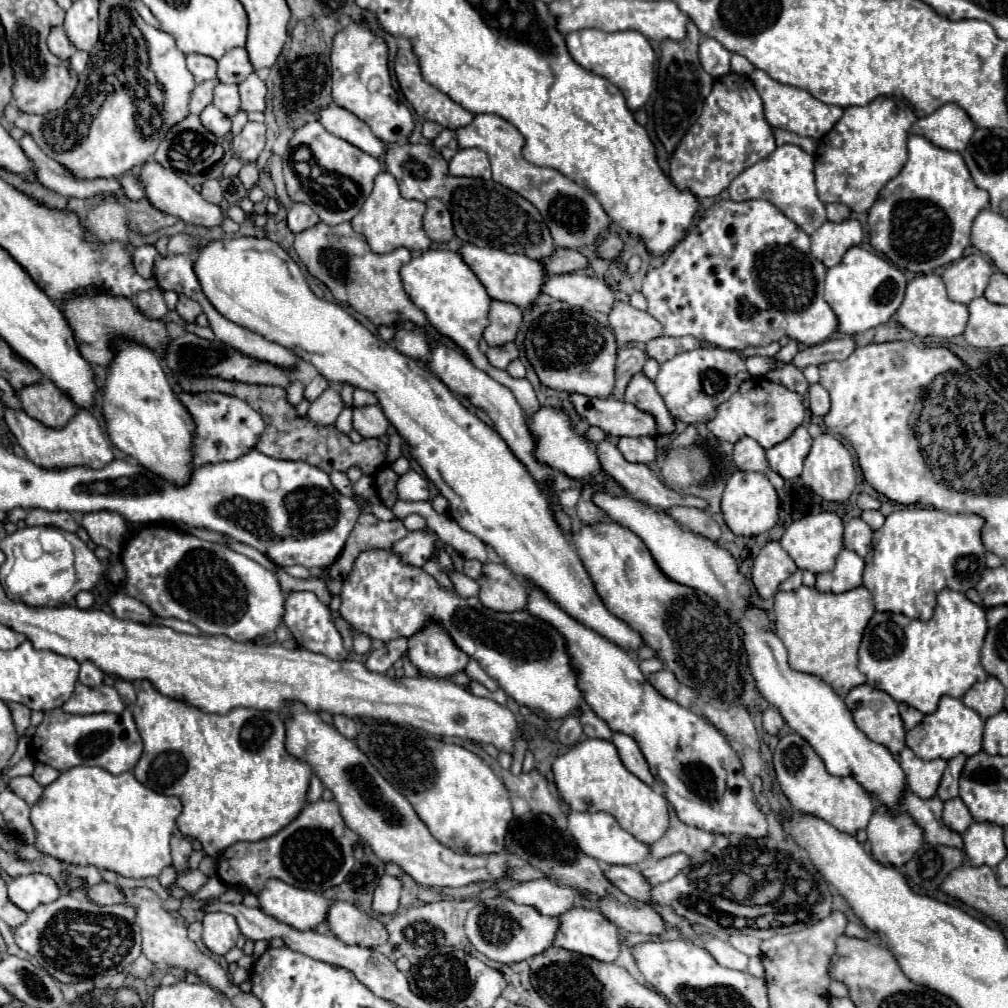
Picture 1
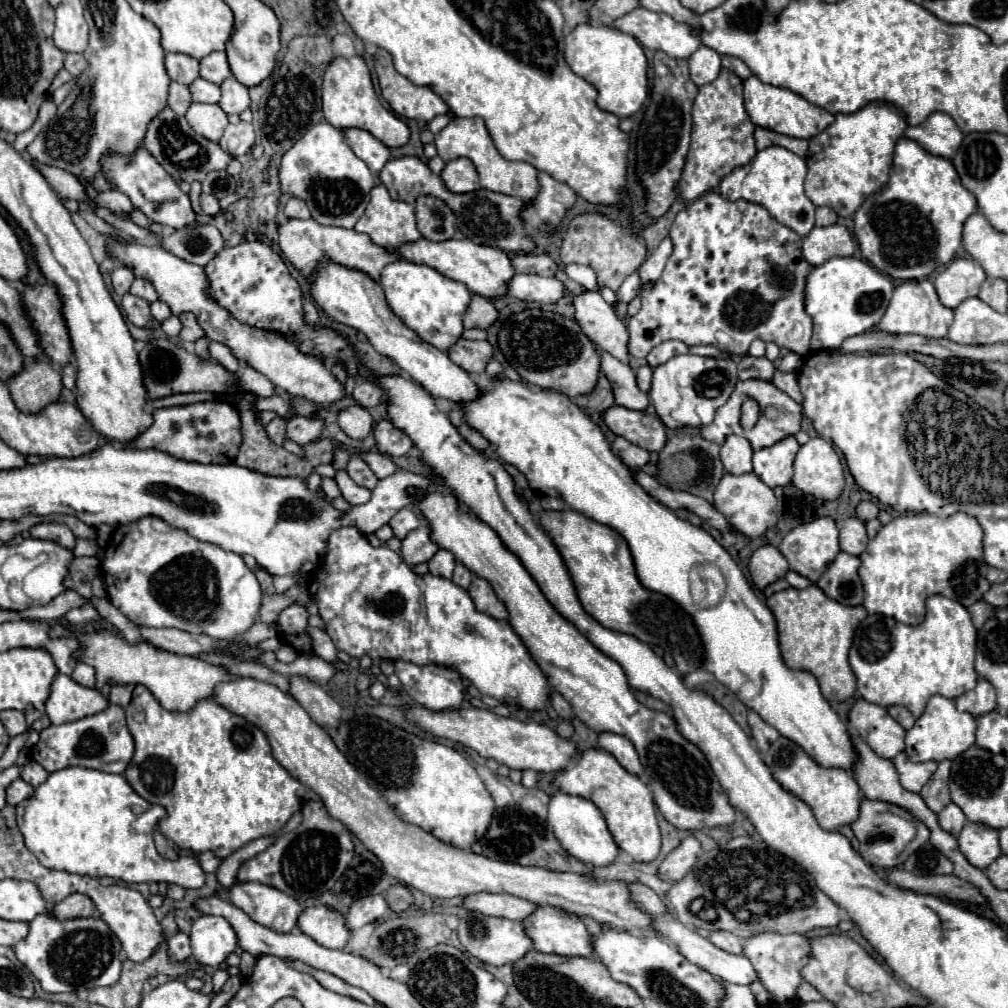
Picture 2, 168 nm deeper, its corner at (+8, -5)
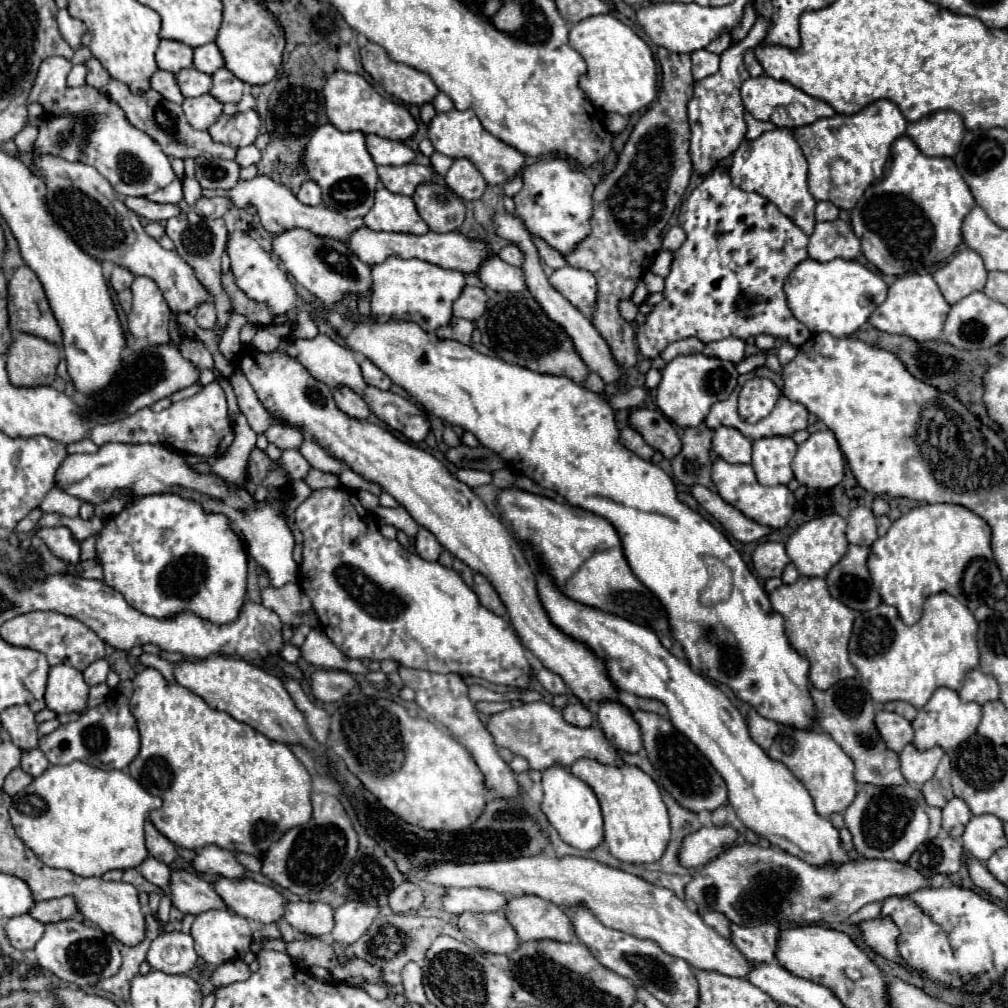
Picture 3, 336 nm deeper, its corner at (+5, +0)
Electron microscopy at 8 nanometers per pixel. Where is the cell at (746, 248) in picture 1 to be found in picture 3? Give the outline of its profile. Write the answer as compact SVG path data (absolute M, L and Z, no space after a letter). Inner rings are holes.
M715 166L681 204L679 226L685 230L687 240L679 248L679 254L675 252L671 272L665 278L665 300L653 306L647 322L637 330L637 344L645 358L659 358L667 344L691 336L707 344L729 336L747 340L749 336L769 334L783 338L793 346L801 346L811 336L807 326L791 314L783 292L785 278L807 258L809 238L785 214L781 214L773 202L755 192L739 190L731 182L729 170L725 166Z

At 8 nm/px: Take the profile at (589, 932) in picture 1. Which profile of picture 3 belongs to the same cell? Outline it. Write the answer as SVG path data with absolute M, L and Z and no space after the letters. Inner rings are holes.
M513 896L507 900L503 912L521 942L543 938L559 942L575 940L571 920L565 910L539 896Z

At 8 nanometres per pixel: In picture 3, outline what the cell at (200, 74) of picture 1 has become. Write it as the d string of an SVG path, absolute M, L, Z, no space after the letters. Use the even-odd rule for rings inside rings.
M161 40L155 52L157 68L167 72L179 72L181 68L193 66L193 48L175 42L175 40Z

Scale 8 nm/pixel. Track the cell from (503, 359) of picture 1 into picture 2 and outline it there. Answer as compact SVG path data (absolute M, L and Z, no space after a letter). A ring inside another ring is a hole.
M460 339L450 351L448 357L466 369L468 373L484 373L488 361L494 357L494 349L488 341L466 341Z

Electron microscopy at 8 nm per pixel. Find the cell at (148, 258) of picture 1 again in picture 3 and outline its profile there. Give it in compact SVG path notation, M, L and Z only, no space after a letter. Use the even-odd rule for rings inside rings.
M115 266L115 268L113 268L113 272L111 272L111 278L109 278L109 282L111 282L113 290L121 292L121 290L125 290L125 288L129 288L129 286L131 286L133 278L135 278L135 276L133 276L133 274L131 274L127 268Z

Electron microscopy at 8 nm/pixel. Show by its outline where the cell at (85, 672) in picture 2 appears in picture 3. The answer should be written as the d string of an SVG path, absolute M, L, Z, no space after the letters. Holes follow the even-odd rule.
M99 660L99 662L93 662L85 672L83 672L83 676L85 676L85 682L89 684L89 686L97 686L97 684L101 684L101 682L105 682L105 678L107 678L107 674L109 674L109 664L107 664L107 660Z

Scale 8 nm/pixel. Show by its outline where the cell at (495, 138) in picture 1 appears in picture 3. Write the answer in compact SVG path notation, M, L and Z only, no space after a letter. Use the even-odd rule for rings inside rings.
M449 110L449 112L441 112L435 114L435 118L429 122L429 140L433 144L433 148L449 158L467 158L473 162L473 166L481 172L481 176L485 178L487 184L505 184L507 180L515 178L519 174L519 170L523 168L523 154L519 150L515 150L513 146L501 142L499 138L495 138L493 134L489 134L479 118L475 116L473 110Z

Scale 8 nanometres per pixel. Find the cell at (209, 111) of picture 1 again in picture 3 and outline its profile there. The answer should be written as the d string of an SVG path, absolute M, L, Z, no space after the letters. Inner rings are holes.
M203 94L197 98L185 98L181 108L183 108L187 122L195 130L207 130L223 114L223 104L219 104L211 94Z

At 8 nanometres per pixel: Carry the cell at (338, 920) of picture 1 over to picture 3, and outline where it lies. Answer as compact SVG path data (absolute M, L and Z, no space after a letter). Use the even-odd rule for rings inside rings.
M289 902L283 916L301 934L323 936L333 930L333 908L323 902Z

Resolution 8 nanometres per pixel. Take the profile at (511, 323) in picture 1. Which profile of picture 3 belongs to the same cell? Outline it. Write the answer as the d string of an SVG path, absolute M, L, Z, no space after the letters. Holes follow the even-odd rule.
M465 286L461 296L453 302L453 316L467 318L467 320L477 320L485 312L485 304L487 304L487 296L481 288Z

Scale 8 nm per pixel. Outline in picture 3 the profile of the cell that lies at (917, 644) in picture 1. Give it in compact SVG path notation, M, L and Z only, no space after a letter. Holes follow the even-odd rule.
M939 592L935 596L929 596L925 600L923 616L917 624L907 626L899 618L897 610L887 604L879 604L875 610L863 612L855 624L853 634L849 640L849 660L857 668L861 682L865 690L871 694L875 702L891 702L891 700L903 700L911 702L917 710L927 704L931 694L945 686L951 690L959 690L963 684L963 678L967 670L975 668L979 664L979 648L977 648L977 620L969 612L967 606L963 606L957 598L953 598L947 592Z

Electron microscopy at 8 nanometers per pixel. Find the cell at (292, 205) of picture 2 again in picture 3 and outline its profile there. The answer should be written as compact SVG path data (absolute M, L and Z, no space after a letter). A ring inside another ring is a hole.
M307 180L307 182L303 182L297 198L299 198L303 204L315 206L315 204L321 202L321 188L319 188L313 180Z

